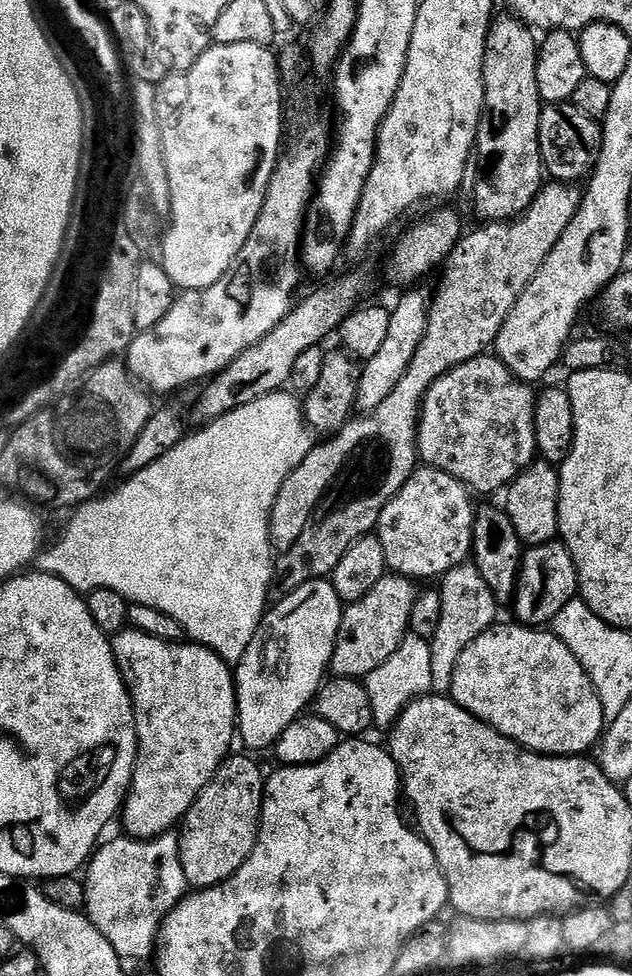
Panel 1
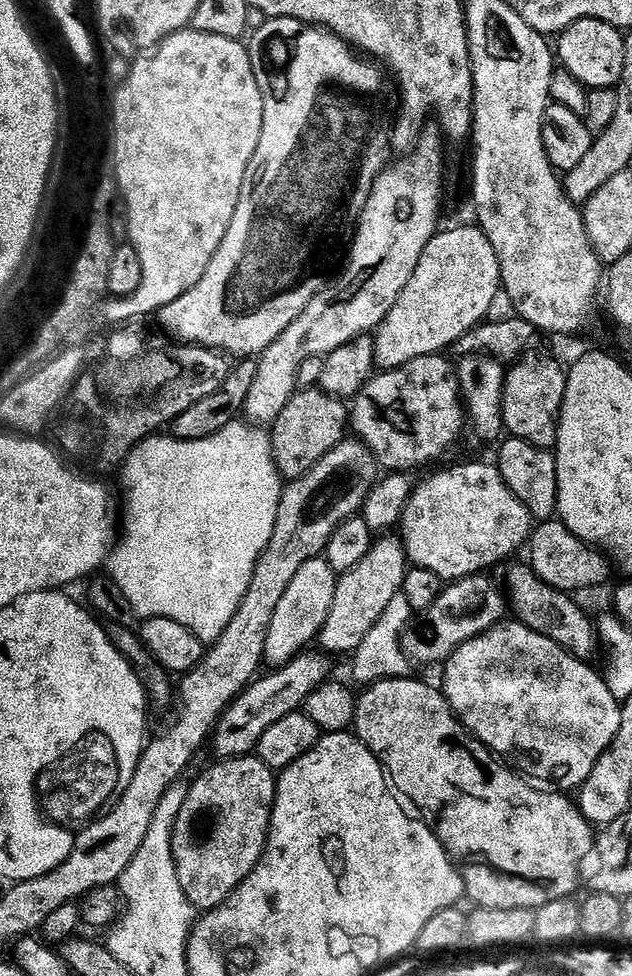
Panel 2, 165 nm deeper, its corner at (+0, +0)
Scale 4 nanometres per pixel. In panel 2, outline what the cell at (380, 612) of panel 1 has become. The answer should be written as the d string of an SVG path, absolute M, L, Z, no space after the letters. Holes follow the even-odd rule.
M300 654L284 667L269 671L252 681L225 710L214 729L215 755L220 760L231 760L238 756L246 756L257 751L260 739L266 730L276 722L286 718L291 712L299 712L305 707L305 700L312 692L318 690L330 680L333 675L333 657L306 656Z

